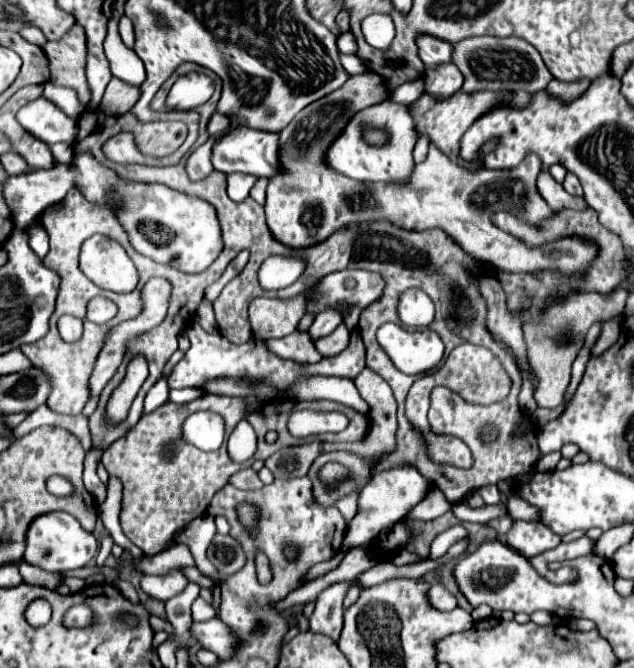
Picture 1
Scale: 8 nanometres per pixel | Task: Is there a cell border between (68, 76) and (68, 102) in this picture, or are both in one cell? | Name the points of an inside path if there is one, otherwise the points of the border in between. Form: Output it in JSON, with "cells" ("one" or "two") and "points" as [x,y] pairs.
{"cells":"two","points":[[49,84],[61,86],[61,88],[73,89],[77,93],[78,99],[82,102],[82,105],[85,105],[86,107]]}

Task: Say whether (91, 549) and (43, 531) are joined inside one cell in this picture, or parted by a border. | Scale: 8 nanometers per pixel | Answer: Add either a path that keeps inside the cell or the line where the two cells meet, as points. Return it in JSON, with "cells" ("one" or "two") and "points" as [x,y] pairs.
{"cells":"one","points":[[87,540]]}

